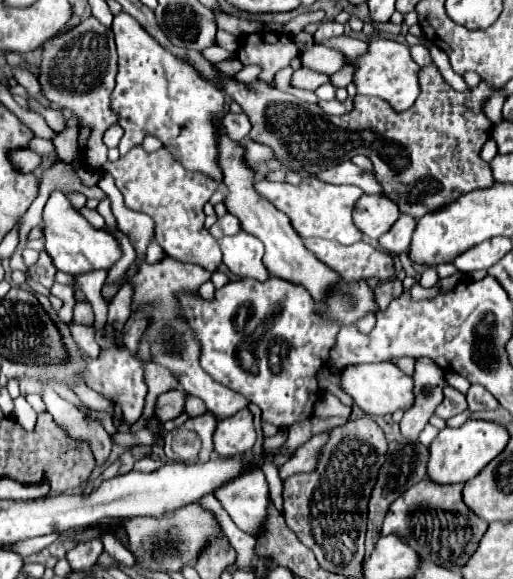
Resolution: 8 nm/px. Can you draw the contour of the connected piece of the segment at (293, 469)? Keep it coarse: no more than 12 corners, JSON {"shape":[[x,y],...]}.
{"shape":[[327,433],[309,439],[279,467],[279,477],[311,471]]}

